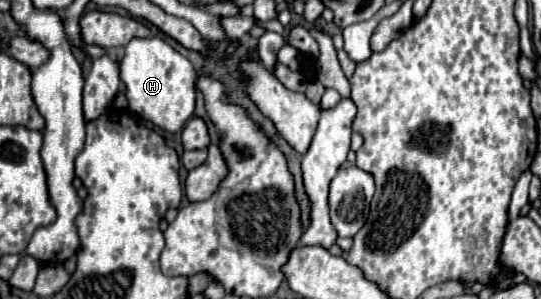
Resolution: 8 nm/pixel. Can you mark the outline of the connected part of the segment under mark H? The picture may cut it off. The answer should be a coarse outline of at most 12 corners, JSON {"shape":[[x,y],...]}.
{"shape":[[159,37],[119,63],[129,111],[163,131],[195,109],[195,69]]}

